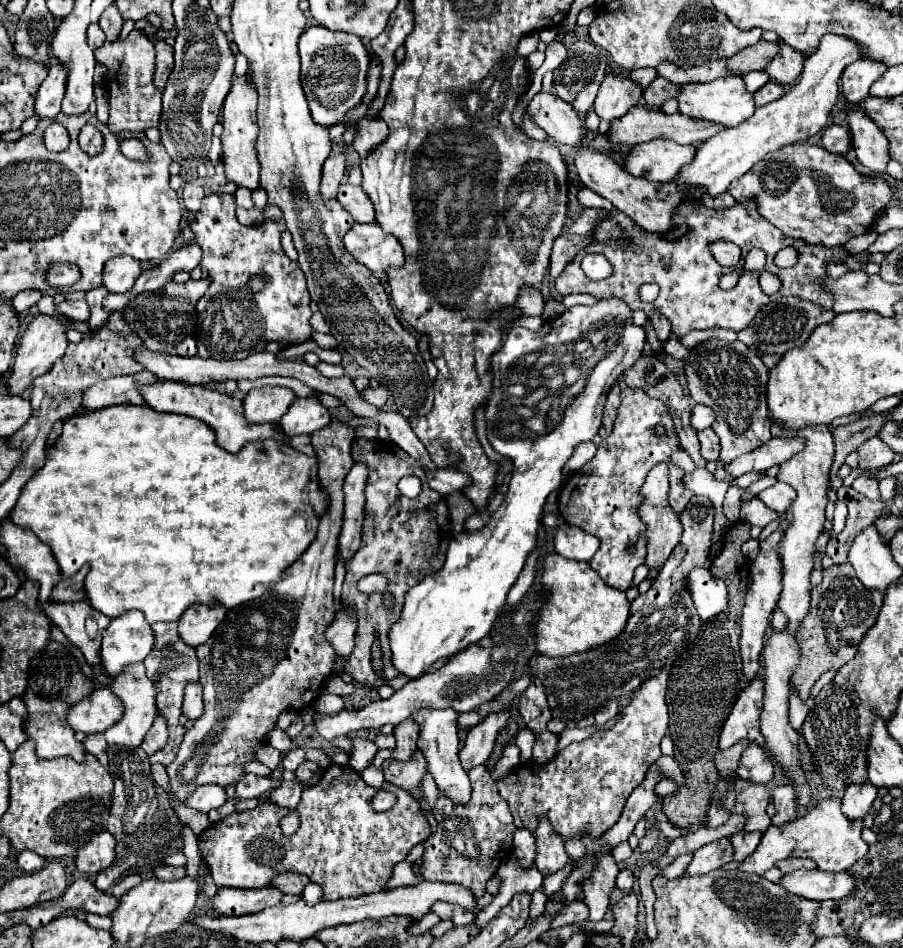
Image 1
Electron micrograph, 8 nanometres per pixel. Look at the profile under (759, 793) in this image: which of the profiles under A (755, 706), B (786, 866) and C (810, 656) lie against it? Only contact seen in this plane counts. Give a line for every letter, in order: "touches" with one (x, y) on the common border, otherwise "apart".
A: apart
B: apart
C: apart

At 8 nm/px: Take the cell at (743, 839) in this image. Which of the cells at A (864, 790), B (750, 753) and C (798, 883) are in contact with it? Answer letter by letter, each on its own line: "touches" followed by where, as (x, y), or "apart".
A: apart
B: apart
C: apart

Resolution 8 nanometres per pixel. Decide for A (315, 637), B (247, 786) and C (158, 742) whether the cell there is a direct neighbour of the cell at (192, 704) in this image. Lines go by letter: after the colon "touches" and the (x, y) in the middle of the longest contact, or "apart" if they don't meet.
A: touches (202, 699)
B: apart
C: apart

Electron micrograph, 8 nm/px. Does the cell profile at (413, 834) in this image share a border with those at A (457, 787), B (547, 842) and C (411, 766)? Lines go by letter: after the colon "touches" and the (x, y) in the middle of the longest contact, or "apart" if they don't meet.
A: apart
B: apart
C: touches (404, 790)

